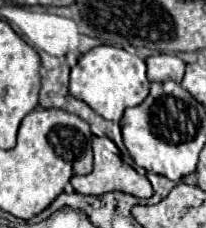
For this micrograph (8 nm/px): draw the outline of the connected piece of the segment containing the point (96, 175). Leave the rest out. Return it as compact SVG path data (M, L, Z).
M93 137L93 153L95 153L95 163L93 163L93 171L89 175L75 175L71 179L71 185L77 193L81 195L103 195L109 191L123 191L123 193L131 193L135 197L147 199L153 195L153 187L147 179L145 173L137 173L131 165L127 165L121 155L117 145L109 139L109 137Z

